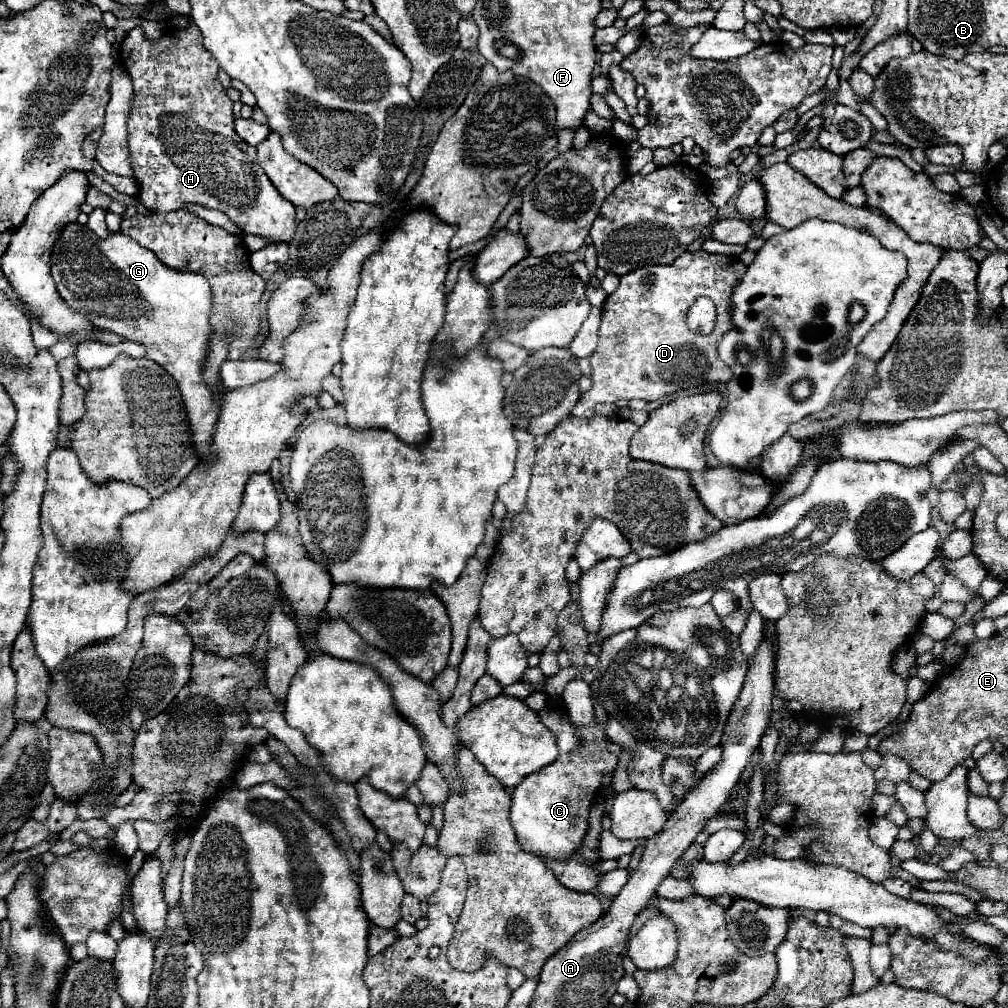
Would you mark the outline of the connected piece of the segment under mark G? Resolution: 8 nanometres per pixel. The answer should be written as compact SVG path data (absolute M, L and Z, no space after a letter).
M77 222L63 230L53 248L51 276L59 296L75 312L89 318L95 328L143 344L147 348L145 358L155 360L175 378L189 416L195 454L201 462L211 460L209 448L219 420L221 396L211 398L211 390L203 382L203 358L207 358L207 342L213 334L209 322L213 298L207 278L167 268L151 250L121 232L101 240Z

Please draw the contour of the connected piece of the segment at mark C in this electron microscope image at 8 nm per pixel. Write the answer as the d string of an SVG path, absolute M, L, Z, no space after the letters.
M549 706L539 712L539 718L555 734L559 746L559 758L539 772L525 776L515 788L511 800L511 824L515 828L517 840L523 850L535 856L547 856L553 860L567 860L581 842L589 828L589 810L595 794L601 788L601 780L613 774L617 766L617 756L611 752L589 752L579 746L579 738L573 732L569 716L565 716L557 706Z

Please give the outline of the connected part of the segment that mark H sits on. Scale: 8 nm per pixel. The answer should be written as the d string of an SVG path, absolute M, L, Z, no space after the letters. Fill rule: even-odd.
M192 23L185 30L165 33L164 40L147 42L139 26L127 34L121 44L121 62L131 76L135 98L129 114L129 156L135 180L139 184L139 200L153 212L173 212L189 204L215 208L227 214L243 232L263 236L271 244L291 242L297 230L295 206L287 202L257 162L257 150L237 136L233 130L233 102L225 94L217 72L219 62L205 49L198 27Z

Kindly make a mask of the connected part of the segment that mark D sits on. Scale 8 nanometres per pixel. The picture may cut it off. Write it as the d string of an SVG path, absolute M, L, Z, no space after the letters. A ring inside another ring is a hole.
M705 250L685 252L669 266L641 266L631 274L621 278L619 288L607 296L603 304L603 318L599 328L599 346L595 354L589 358L593 366L593 388L581 394L579 404L571 410L573 416L591 418L595 416L595 406L599 402L617 402L617 400L659 400L667 394L673 394L683 388L693 388L701 384L713 382L729 382L731 368L719 358L717 342L721 336L731 330L731 294L735 284L741 280L745 272L745 264L739 258L723 256L723 254L707 254ZM699 296L709 296L717 306L717 322L711 334L701 336L687 328L685 314L693 300Z

